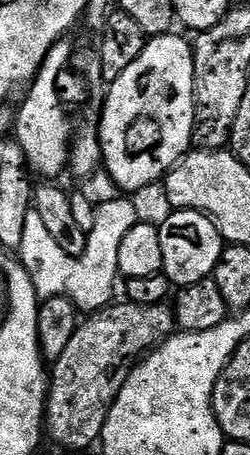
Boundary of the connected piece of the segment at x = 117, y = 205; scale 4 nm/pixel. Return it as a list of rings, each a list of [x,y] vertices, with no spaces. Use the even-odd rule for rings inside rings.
[[[118,197],[96,205],[93,229],[88,232],[85,253],[80,258],[71,258],[65,255],[61,246],[50,236],[37,212],[29,209],[17,257],[29,273],[40,302],[49,300],[53,296],[65,295],[74,301],[80,312],[102,311],[112,302],[111,294],[115,291],[117,281],[119,282],[118,250],[121,249],[121,242],[137,222],[137,213],[130,198]]]

